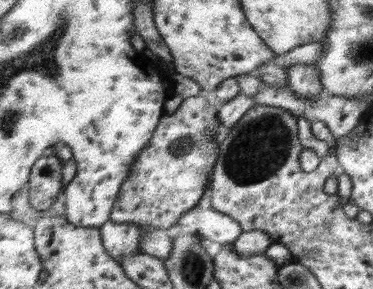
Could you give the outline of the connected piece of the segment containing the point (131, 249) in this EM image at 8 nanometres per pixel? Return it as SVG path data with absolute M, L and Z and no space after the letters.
M107 221L100 226L103 248L113 260L120 263L127 256L143 253L140 246L140 234L150 228L149 224L136 222L117 224Z

